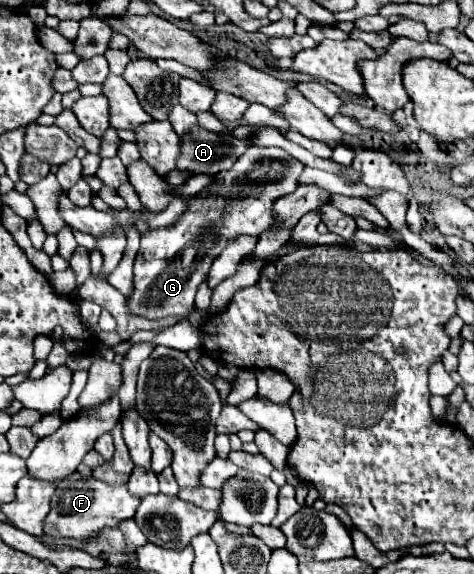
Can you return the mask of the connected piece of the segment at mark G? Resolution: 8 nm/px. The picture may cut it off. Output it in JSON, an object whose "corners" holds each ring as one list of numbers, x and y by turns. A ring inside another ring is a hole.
{"corners":[[250,147,234,165,240,165,240,179,236,189,232,189,238,191,238,195,228,191,228,195,222,193,222,197,210,195,206,199,192,199,188,201,188,211,172,227,142,235,134,264,133,292,126,301,132,313,146,319,168,315,180,319,188,317,194,309,198,285,204,281,212,261,228,245,230,237,270,231,274,223,274,199,294,193,304,171,302,163,286,155,280,147],[248,177,252,177,252,181,248,181],[206,237,210,237,210,241,206,241]]}

